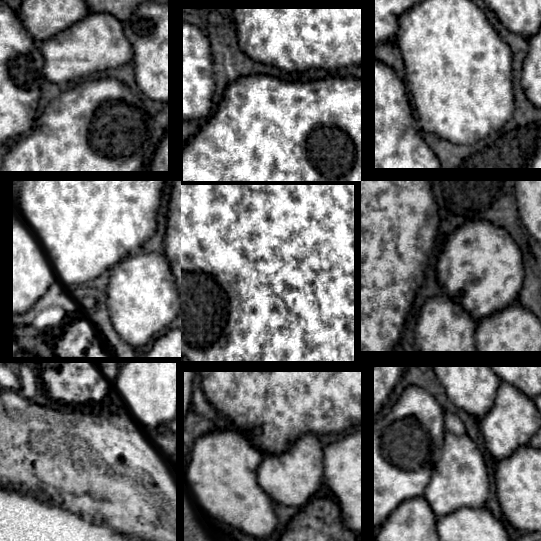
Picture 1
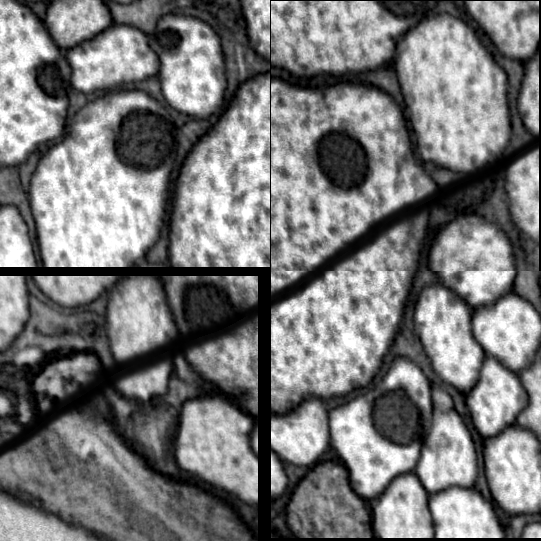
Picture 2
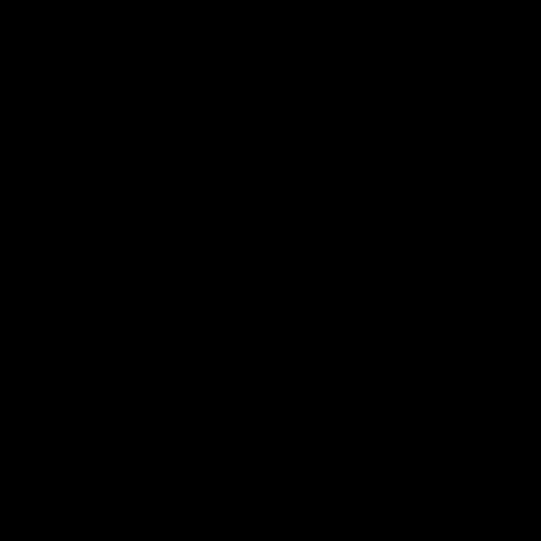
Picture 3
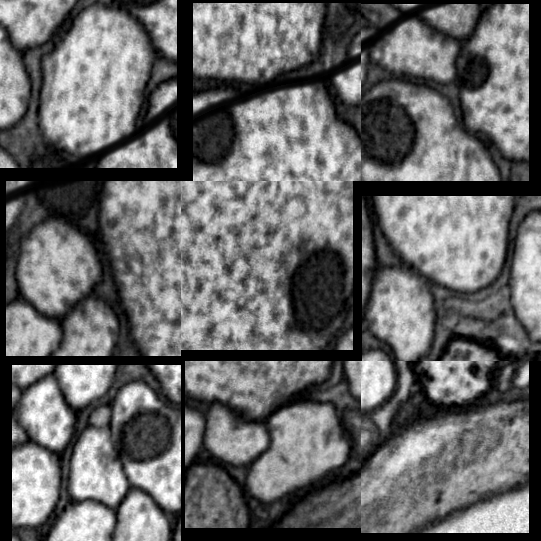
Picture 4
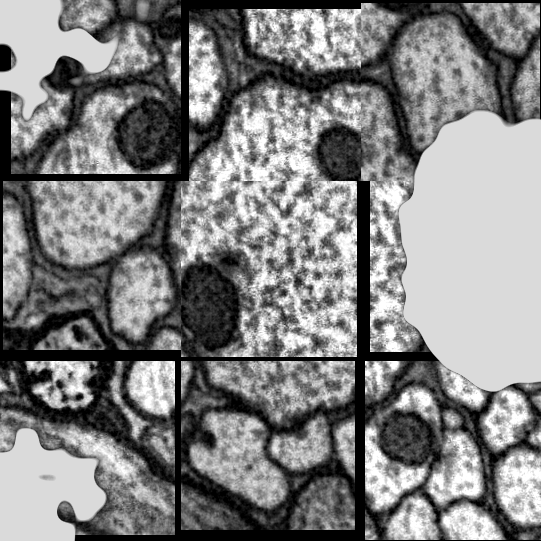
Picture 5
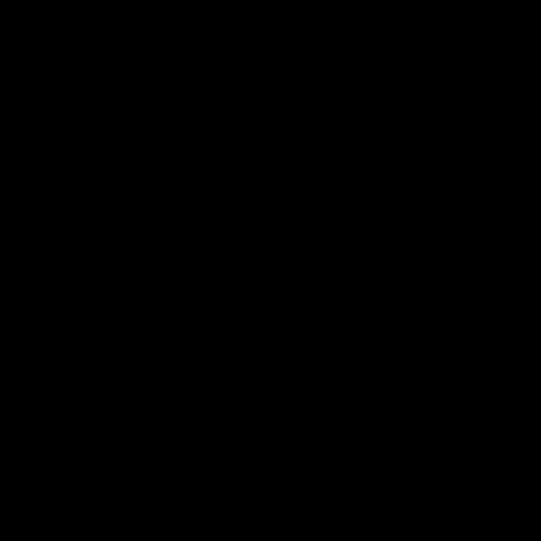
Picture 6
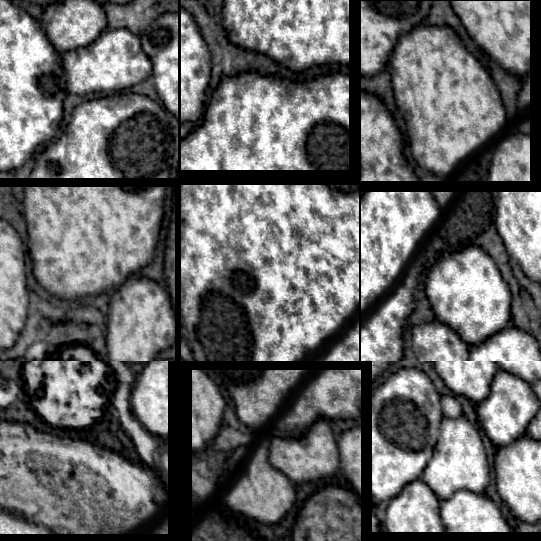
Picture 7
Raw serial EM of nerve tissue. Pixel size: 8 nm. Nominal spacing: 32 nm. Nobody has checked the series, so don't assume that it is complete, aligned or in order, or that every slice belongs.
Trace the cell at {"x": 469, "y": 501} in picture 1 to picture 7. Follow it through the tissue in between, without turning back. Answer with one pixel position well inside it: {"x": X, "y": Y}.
{"x": 460, "y": 461}

